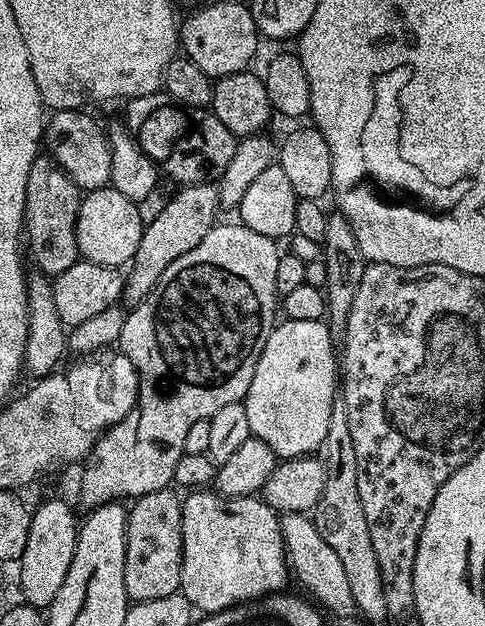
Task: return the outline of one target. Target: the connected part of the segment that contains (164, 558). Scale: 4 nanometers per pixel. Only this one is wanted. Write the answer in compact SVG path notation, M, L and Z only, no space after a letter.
M164 488L151 494L143 494L132 501L128 509L129 525L125 541L127 558L123 570L123 582L130 601L167 598L181 587L183 566L183 514L182 497L176 491Z

